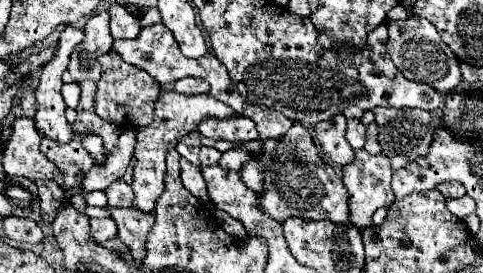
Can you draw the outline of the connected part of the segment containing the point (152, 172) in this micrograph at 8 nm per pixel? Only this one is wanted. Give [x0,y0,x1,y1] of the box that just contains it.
[131,90,239,214]

